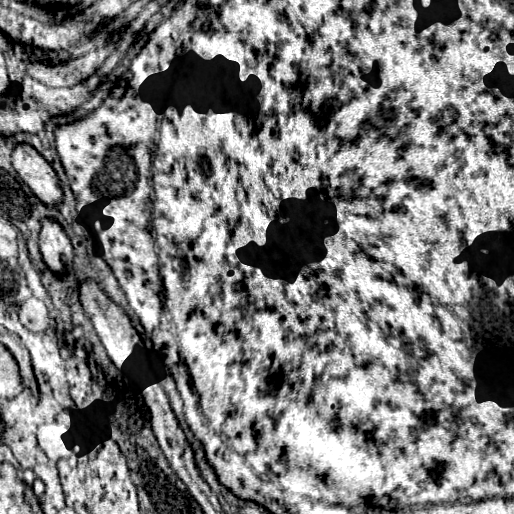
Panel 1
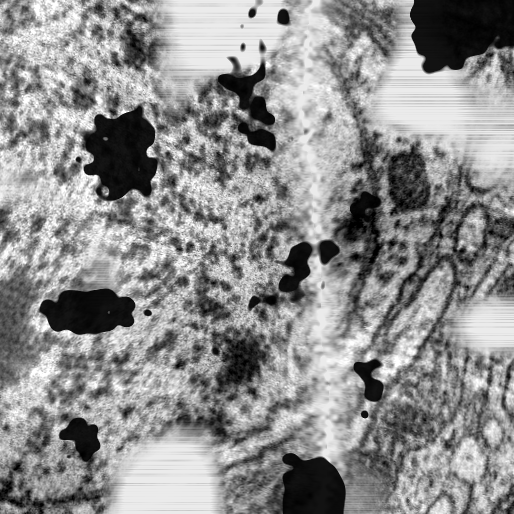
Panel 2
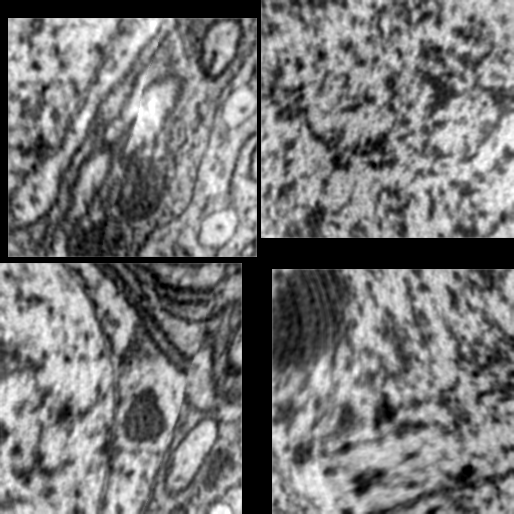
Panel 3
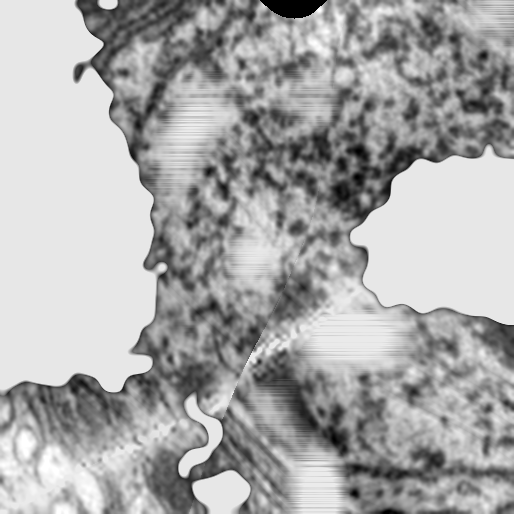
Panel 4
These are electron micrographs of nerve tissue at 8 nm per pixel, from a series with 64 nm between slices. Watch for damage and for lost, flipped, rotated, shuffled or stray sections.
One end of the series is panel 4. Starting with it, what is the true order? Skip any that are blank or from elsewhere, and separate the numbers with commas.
4, 2, 1, 3

